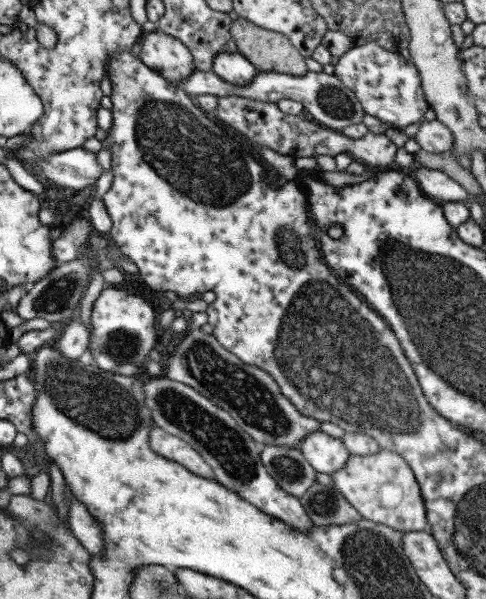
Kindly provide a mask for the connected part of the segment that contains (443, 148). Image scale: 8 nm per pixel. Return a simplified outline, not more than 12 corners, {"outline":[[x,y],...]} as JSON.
{"outline":[[423,120],[414,140],[422,150],[451,151],[455,138],[443,122]]}

